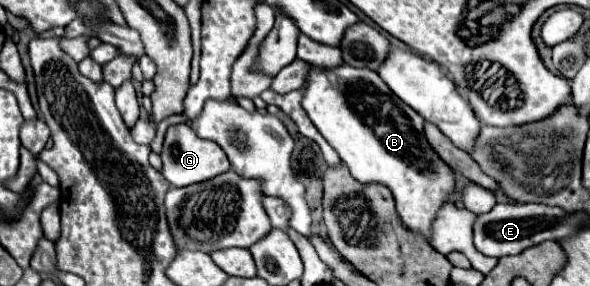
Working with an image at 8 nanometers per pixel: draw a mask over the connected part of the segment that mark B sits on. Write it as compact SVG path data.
M341 64L335 68L309 66L303 86L303 110L337 150L351 176L363 184L385 184L397 202L403 224L429 236L431 222L453 192L453 170L433 152L423 132L423 118L401 102L369 68Z

